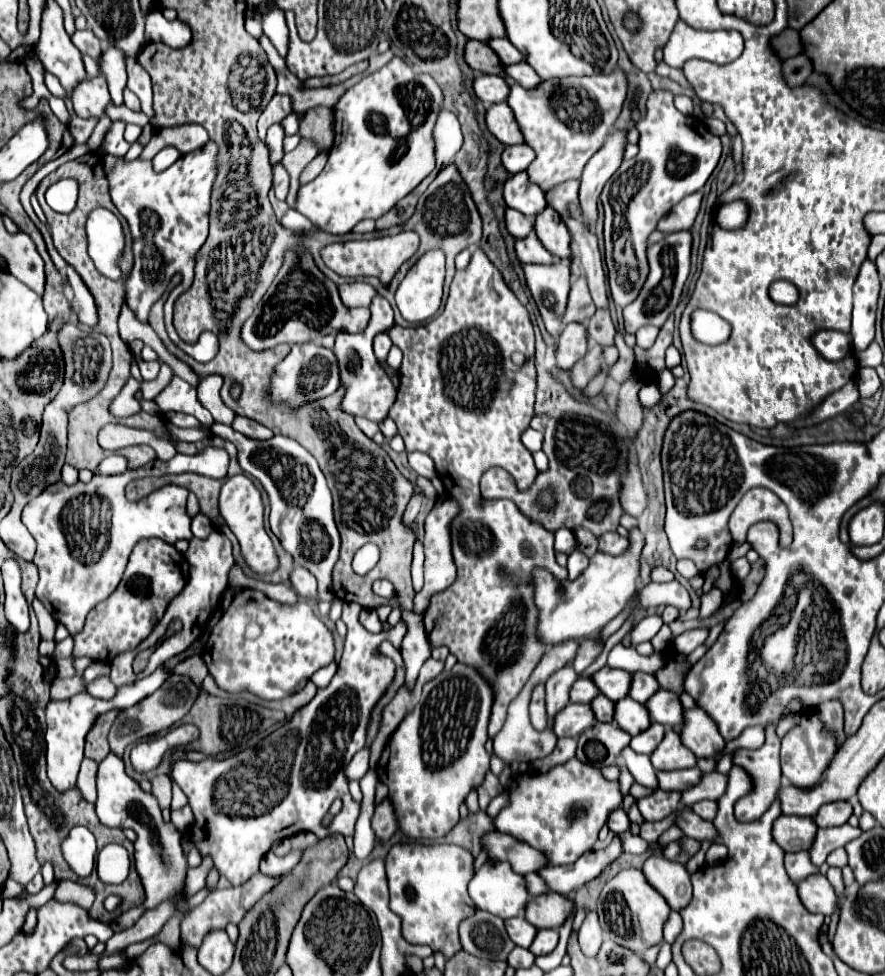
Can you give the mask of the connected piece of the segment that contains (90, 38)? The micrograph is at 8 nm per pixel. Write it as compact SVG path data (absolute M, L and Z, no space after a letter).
M75 31L75 35L71 37L71 41L73 41L73 45L75 45L83 55L93 57L97 63L101 61L103 47L101 47L101 41L97 41L97 37L95 37L93 31Z

